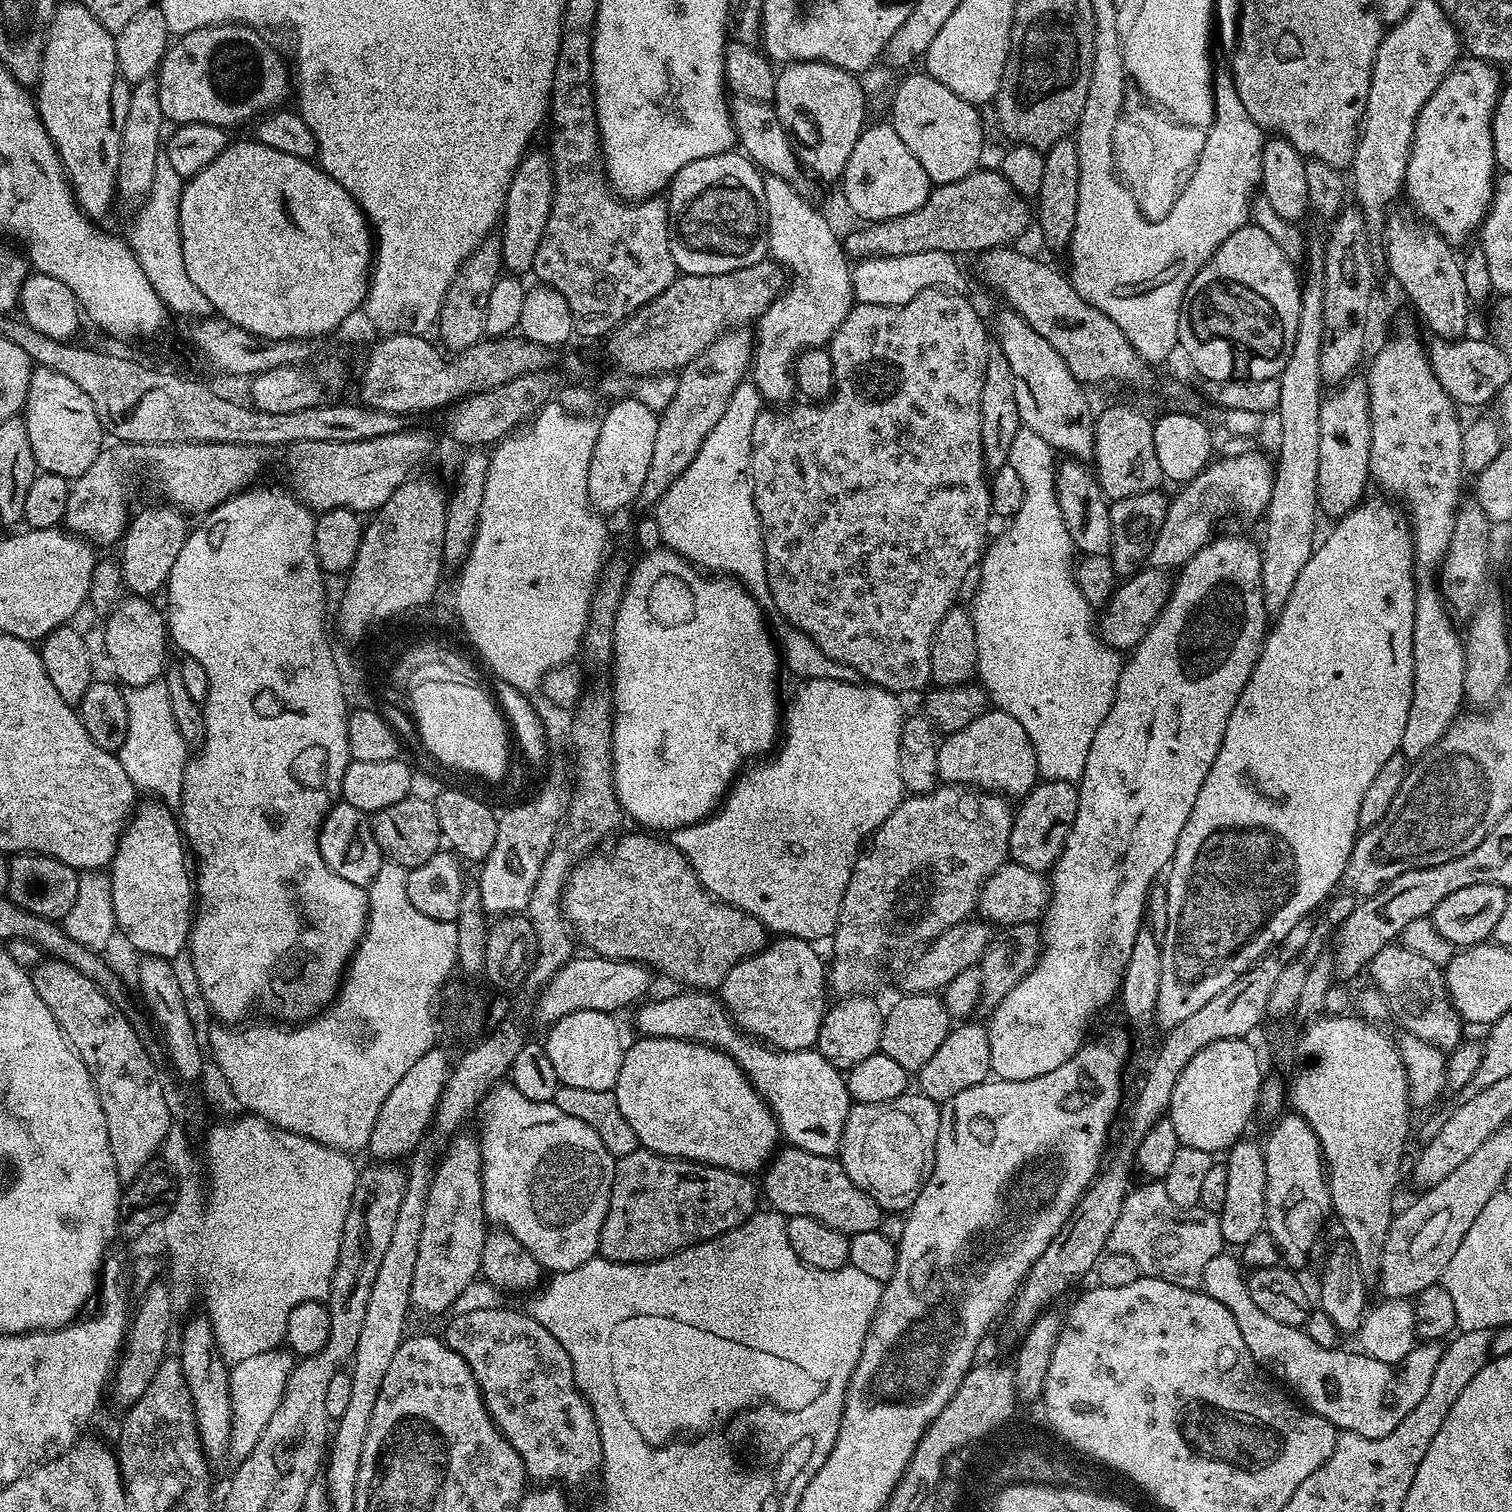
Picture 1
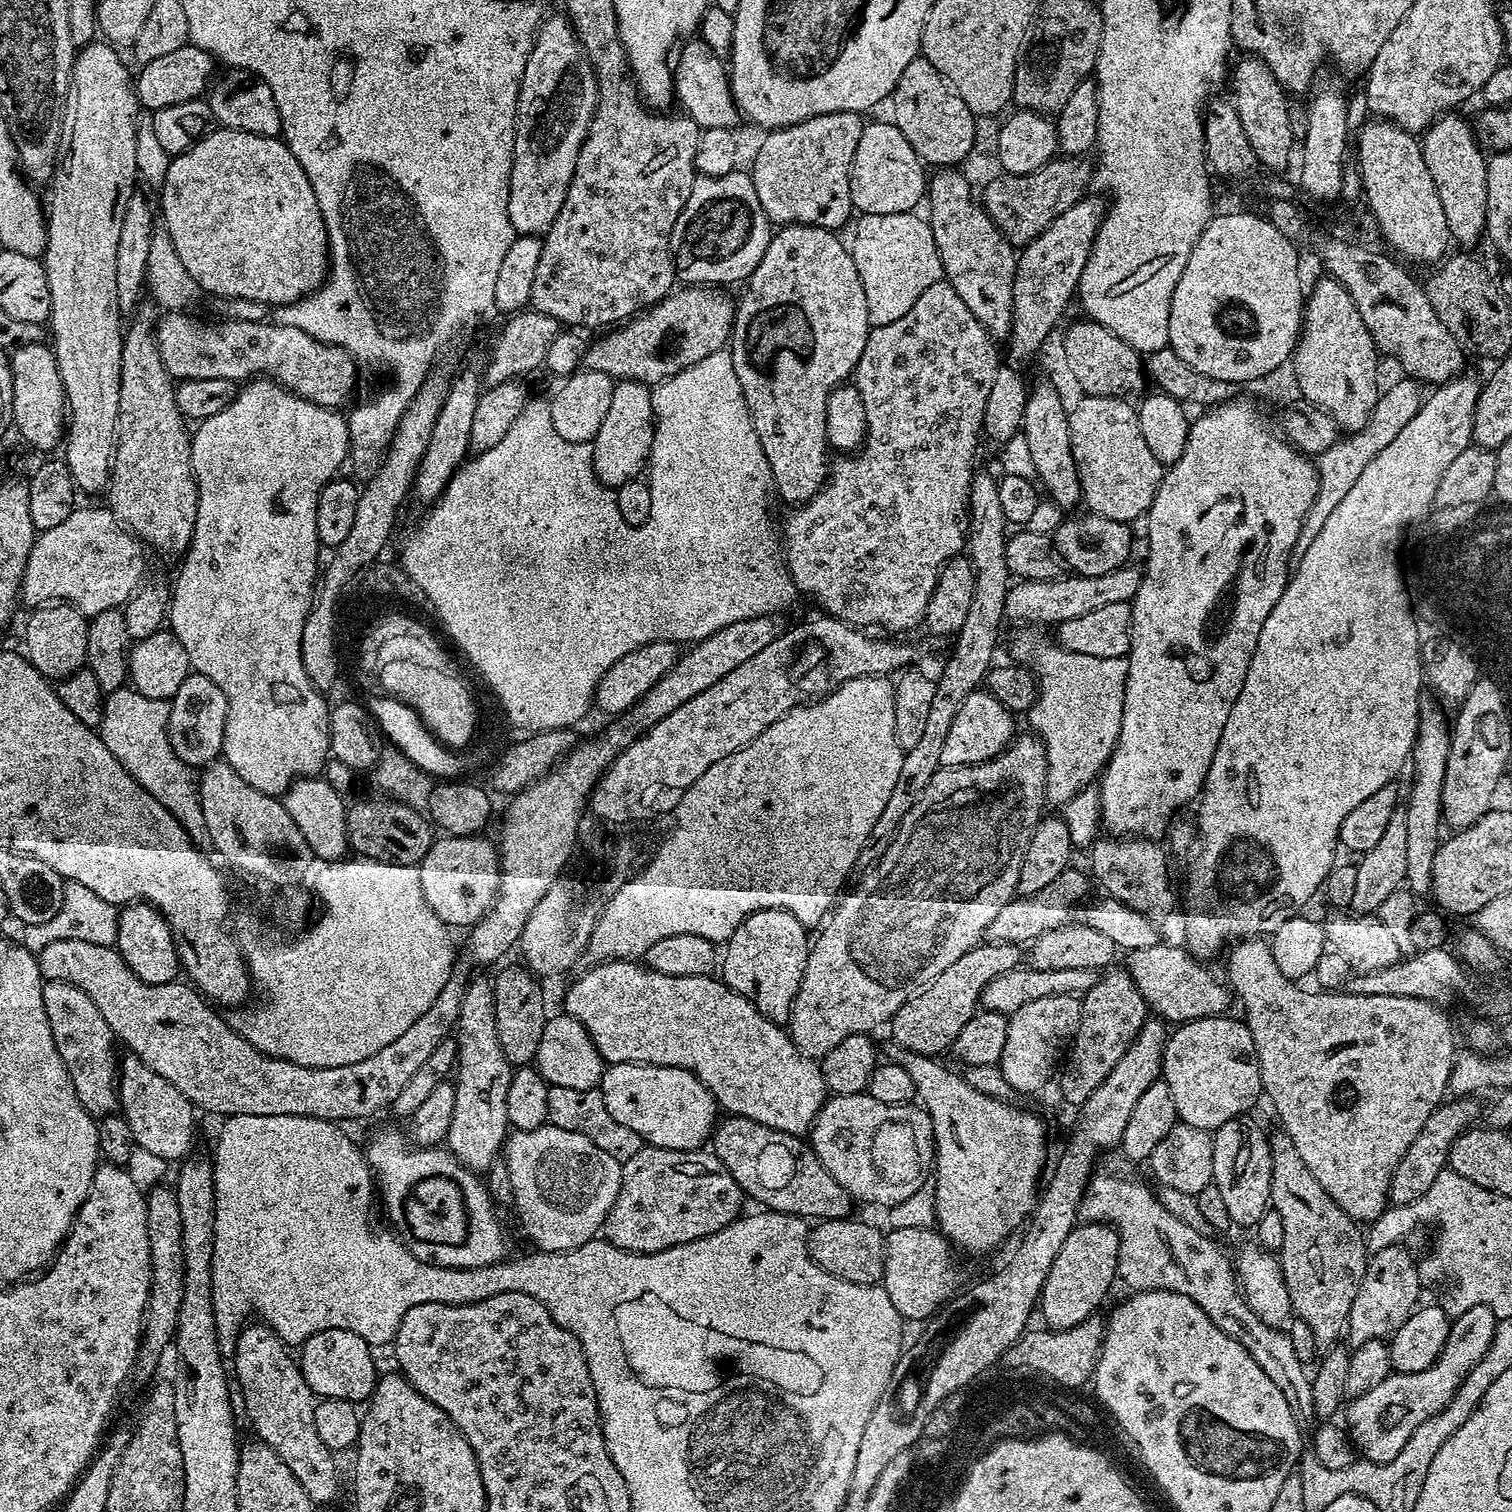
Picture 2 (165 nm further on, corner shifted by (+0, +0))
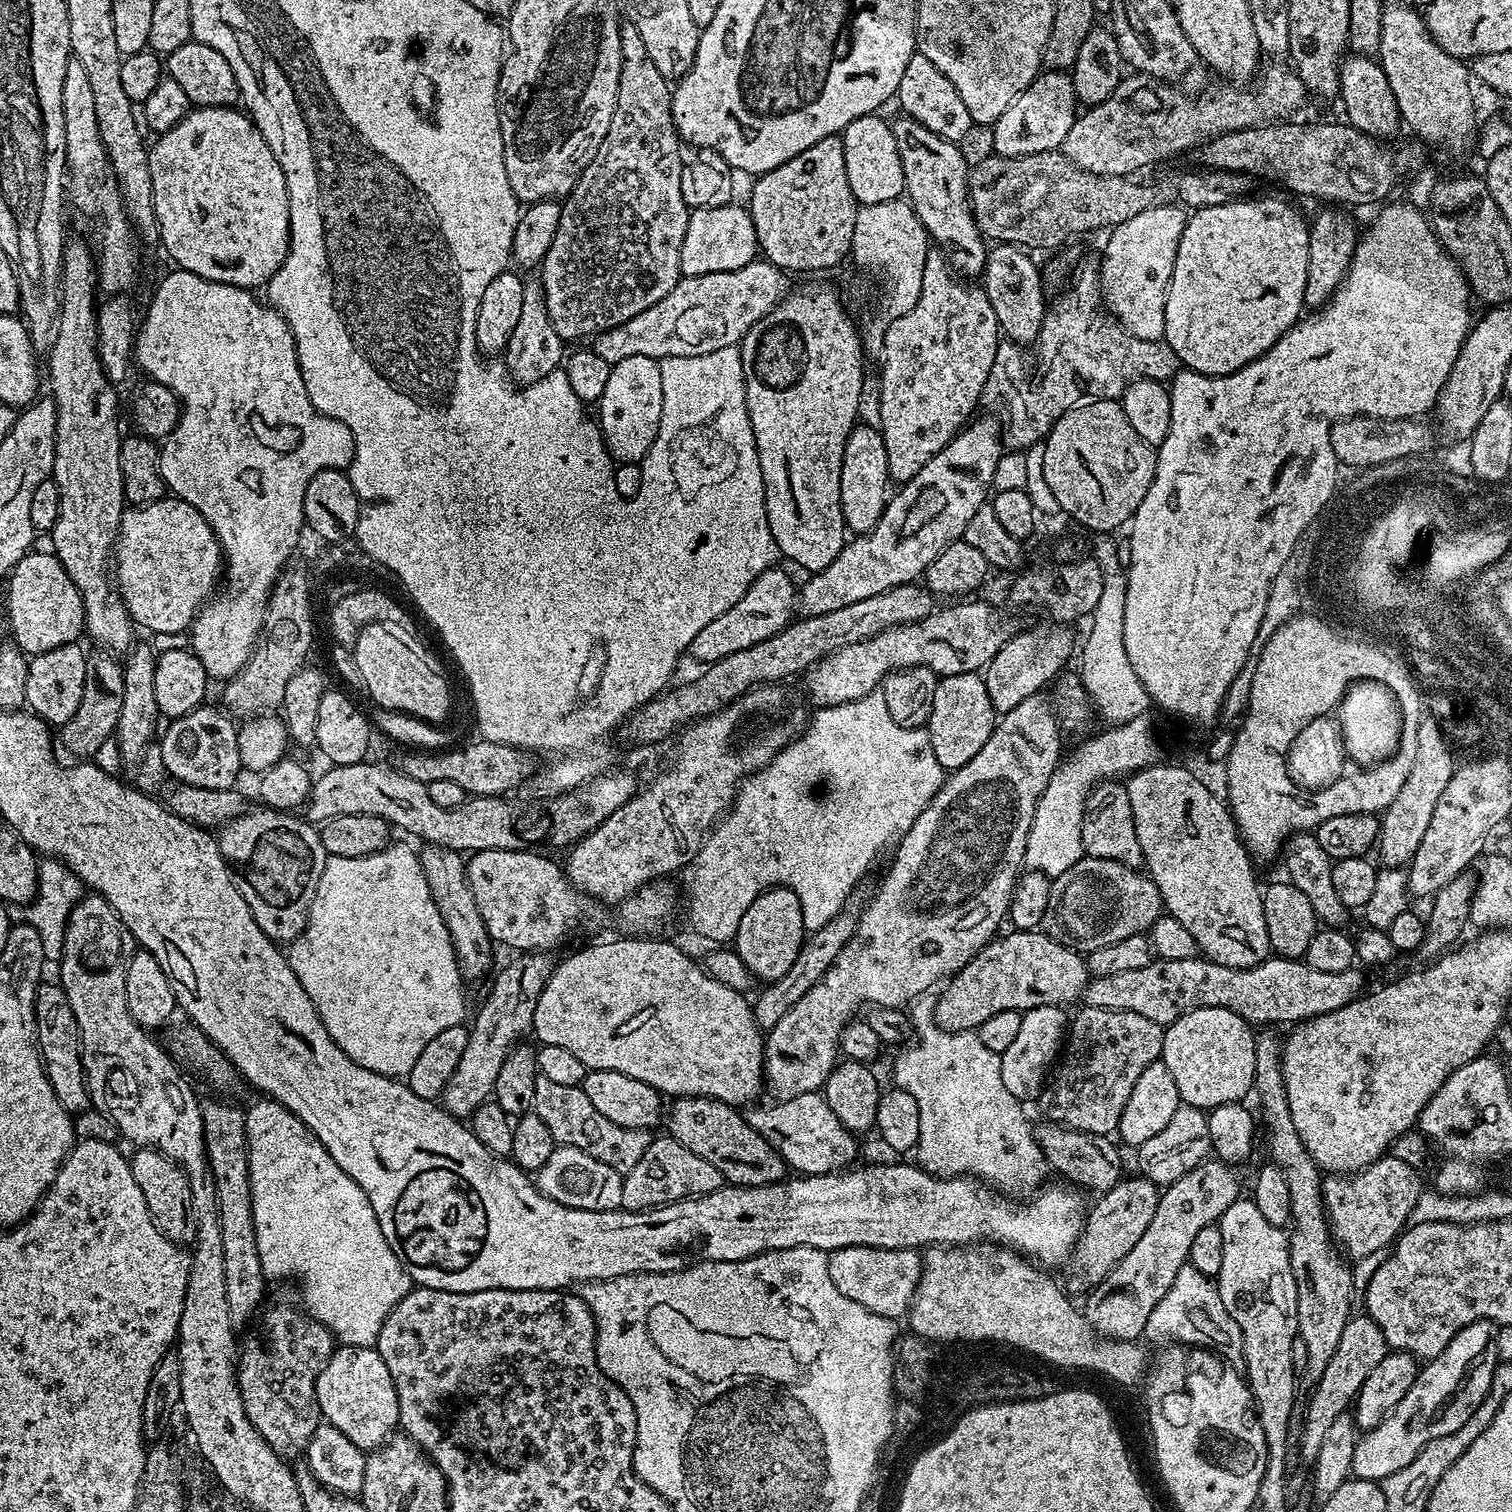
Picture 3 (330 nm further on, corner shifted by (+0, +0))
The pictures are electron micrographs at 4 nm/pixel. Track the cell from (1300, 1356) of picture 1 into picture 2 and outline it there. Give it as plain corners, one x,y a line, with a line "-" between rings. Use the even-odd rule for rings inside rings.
1479,1304
1466,1310
1451,1321
1446,1346
1431,1368
1421,1372
1393,1371
1385,1380
1378,1382
1374,1390
1355,1397
1352,1405
1347,1405
1349,1425
1346,1431
1357,1453
1375,1464
1394,1462
1406,1442
1410,1442
1410,1434
1414,1434
1426,1418
1441,1412
1454,1399
1470,1370
1492,1345
1496,1322
1496,1316
1486,1306

